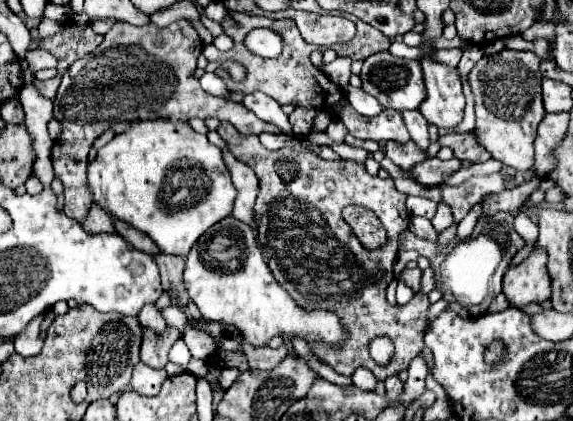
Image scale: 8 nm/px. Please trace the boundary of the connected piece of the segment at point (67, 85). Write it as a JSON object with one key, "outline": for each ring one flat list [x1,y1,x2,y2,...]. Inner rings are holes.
{"outline":[[185,19,175,21,165,29,159,29,153,23,135,27,117,21,97,51,77,59,71,65,61,79,53,113,63,127,53,145,53,169,55,177,59,177,65,187,67,217,77,219,79,223,85,221,91,207,91,197,87,195,85,183,89,149,103,131,111,129,119,121,169,119,179,123,193,117,217,117,219,121,229,121,243,135,259,135,263,131,283,133,279,127,261,121,241,103,229,103,221,97,205,93,199,87,199,81,193,77,201,51,203,41]]}

